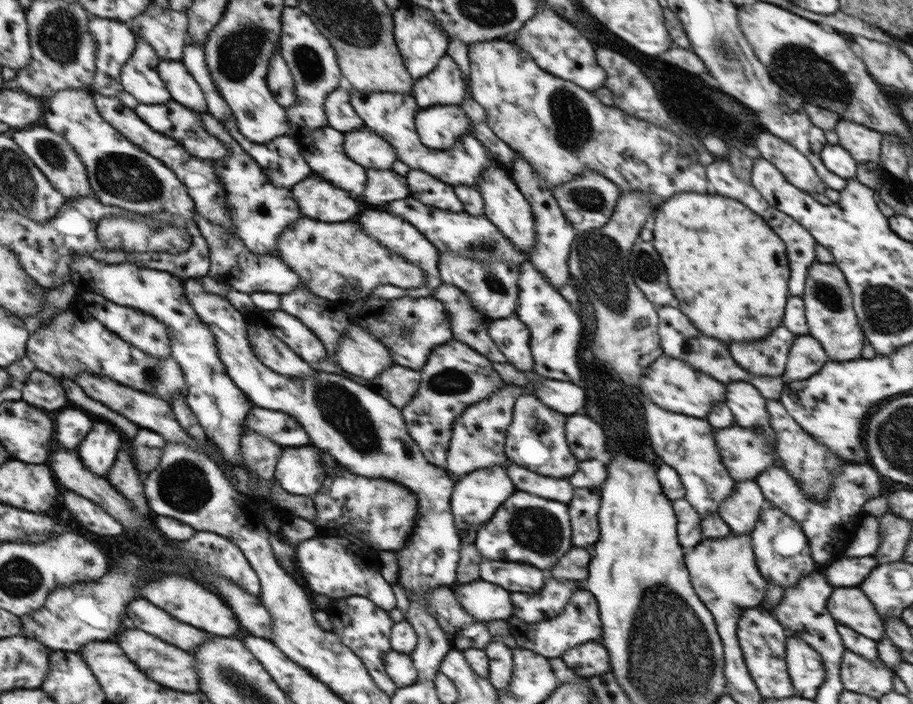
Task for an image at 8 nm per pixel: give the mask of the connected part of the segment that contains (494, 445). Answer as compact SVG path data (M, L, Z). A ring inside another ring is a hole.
M520 370L528 379L528 384L524 387L505 383L503 388L492 398L481 400L477 404L470 405L455 420L452 429L452 438L449 444L447 455L447 463L444 470L453 480L460 479L468 473L472 473L478 469L488 467L496 467L496 464L504 464L507 457L505 456L506 432L510 422L512 422L513 408L515 400L524 394L533 394L535 386L540 376L533 370Z

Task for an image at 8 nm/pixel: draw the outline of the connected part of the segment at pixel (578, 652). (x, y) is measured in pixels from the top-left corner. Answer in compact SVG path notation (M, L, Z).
M600 640L568 649L561 658L581 678L611 672L609 650L606 650Z

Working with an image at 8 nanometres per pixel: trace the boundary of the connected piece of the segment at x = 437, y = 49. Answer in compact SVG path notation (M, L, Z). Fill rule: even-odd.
M420 6L398 7L398 10L394 10L394 36L404 66L414 79L424 77L436 68L440 58L447 54L446 49L450 41L450 37L441 30L432 12Z

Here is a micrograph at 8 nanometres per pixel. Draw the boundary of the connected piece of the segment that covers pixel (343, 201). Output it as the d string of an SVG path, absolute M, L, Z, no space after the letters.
M316 176L305 178L295 184L291 191L302 216L314 220L322 220L322 222L352 221L356 218L356 214L360 214L360 210L362 210L362 202L359 202L358 199L350 198L348 192L344 192L340 188L334 188L332 184L328 184L326 180L316 178Z

